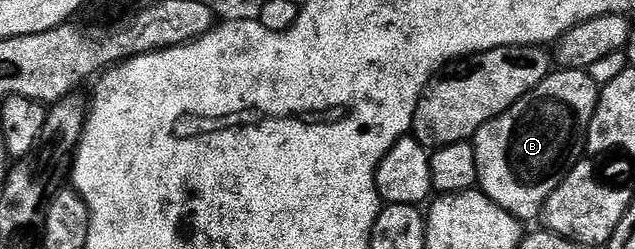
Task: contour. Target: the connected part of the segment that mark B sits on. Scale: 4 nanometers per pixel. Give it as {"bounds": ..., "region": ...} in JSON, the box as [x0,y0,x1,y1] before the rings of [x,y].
{"bounds":[480,70,600,200],"region":[[[554,70],[503,113],[502,124],[490,122],[490,128],[480,126],[481,132],[502,132],[502,136],[506,136],[502,160],[506,160],[506,176],[510,176],[518,188],[526,188],[526,192],[541,189],[542,196],[538,196],[538,200],[546,200],[555,192],[583,151],[599,91],[600,85],[591,78],[589,71]]]}

